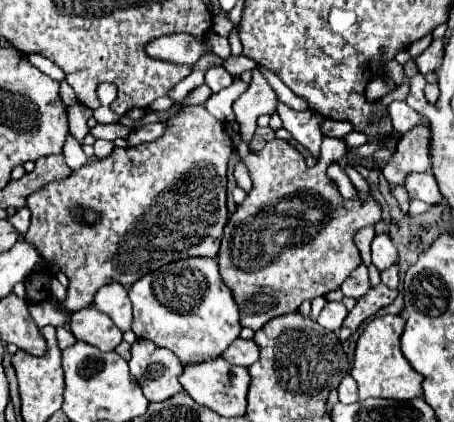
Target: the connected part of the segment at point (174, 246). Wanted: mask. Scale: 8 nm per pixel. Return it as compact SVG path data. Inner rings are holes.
M204 105L182 107L176 115L168 117L166 133L156 141L136 147L114 147L114 151L82 169L76 169L68 179L48 183L44 189L28 197L32 211L32 223L24 235L26 243L32 243L48 263L60 267L68 277L66 299L58 303L62 311L80 311L90 307L96 291L108 283L120 283L130 287L134 281L162 265L188 257L216 257L224 227L228 223L226 213L226 165L232 155L232 139L226 135L226 125L212 117ZM186 181L186 195L162 195L178 189ZM154 205L154 217L142 217ZM74 207L90 207L100 213L96 225L78 223L72 217Z

